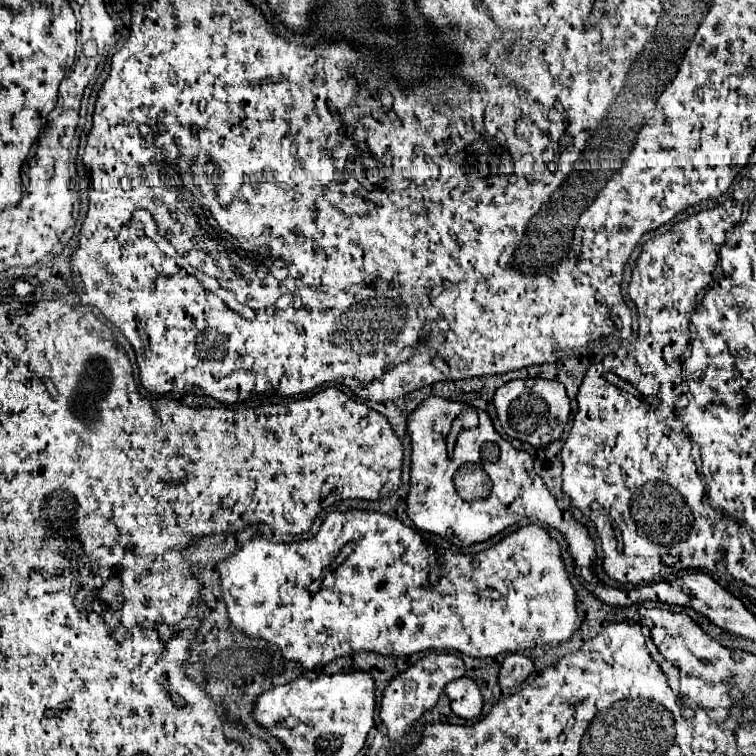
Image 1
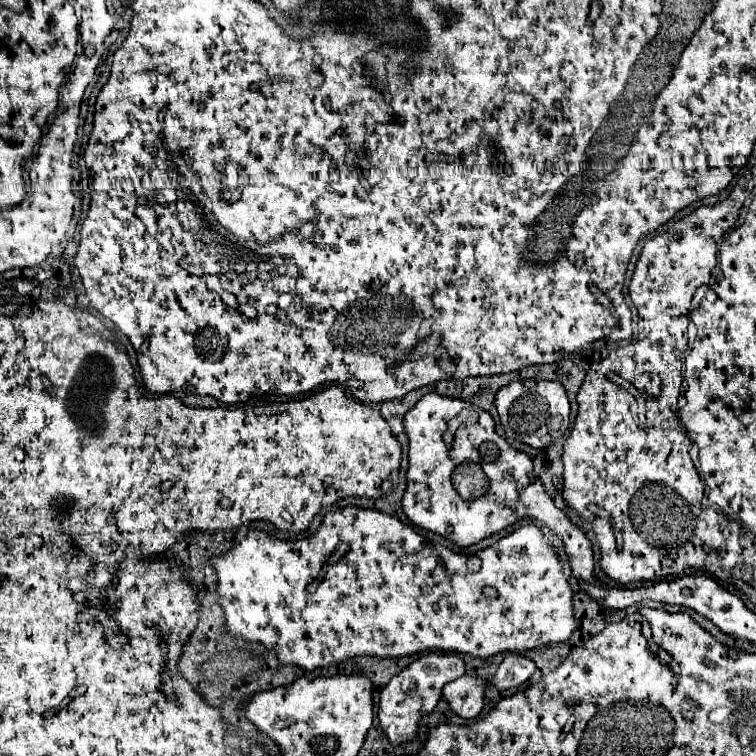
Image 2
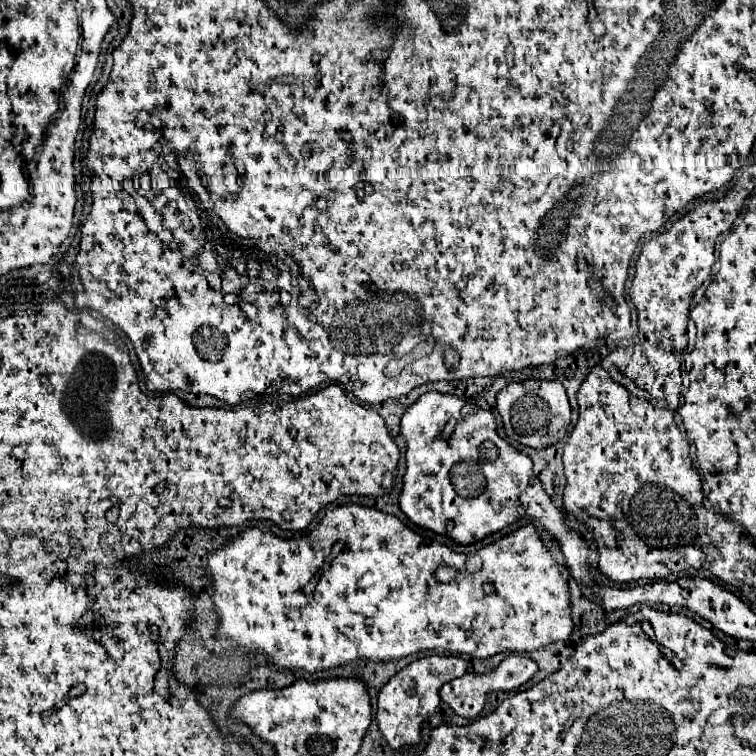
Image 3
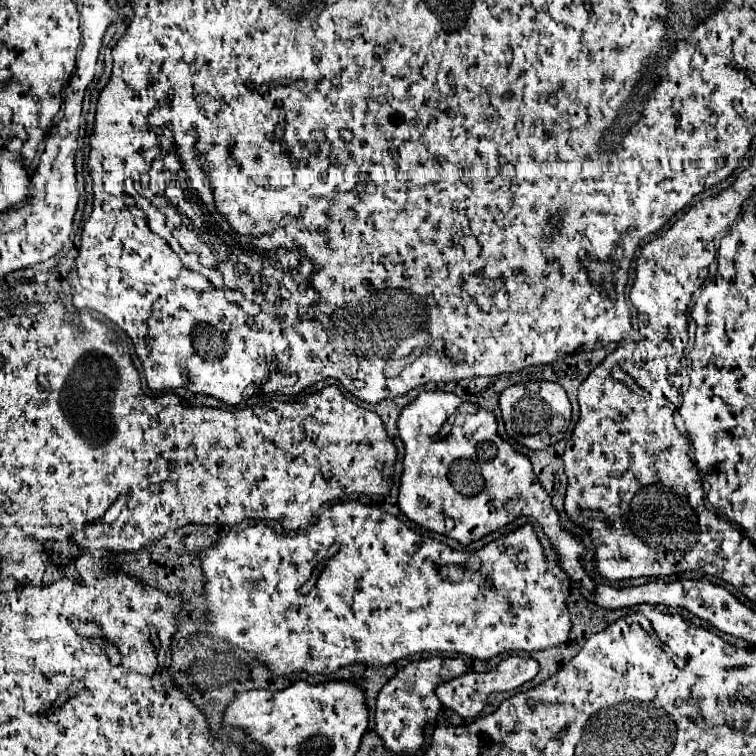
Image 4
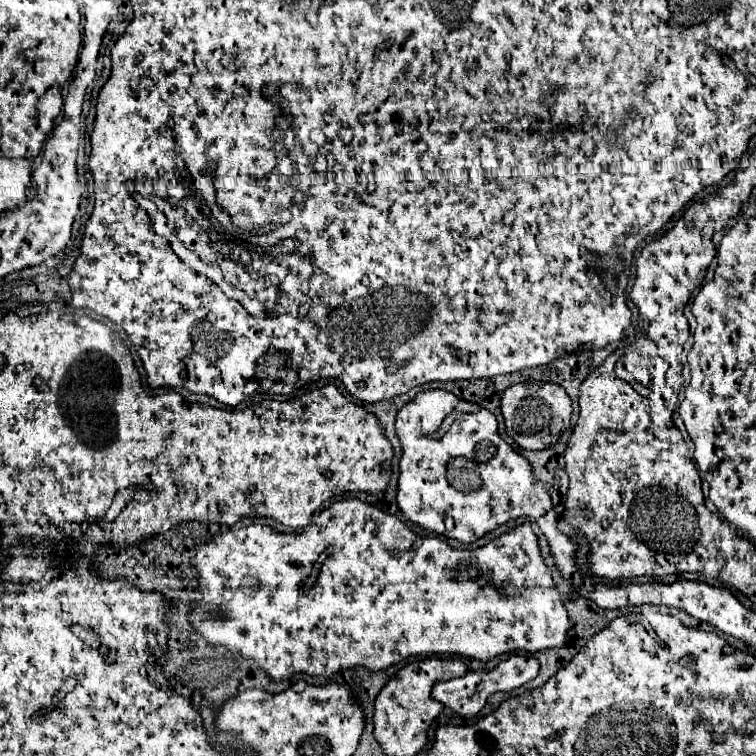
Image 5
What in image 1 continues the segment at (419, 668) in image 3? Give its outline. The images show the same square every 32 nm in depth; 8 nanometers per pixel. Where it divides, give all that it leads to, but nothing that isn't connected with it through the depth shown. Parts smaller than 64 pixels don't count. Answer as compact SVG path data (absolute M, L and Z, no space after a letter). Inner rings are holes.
M426 654L416 664L412 664L406 672L398 674L390 680L384 690L382 704L380 704L380 720L388 730L392 742L398 742L402 736L414 730L414 722L424 714L424 710L432 710L440 698L440 692L448 682L454 678L464 676L464 662L456 654Z

